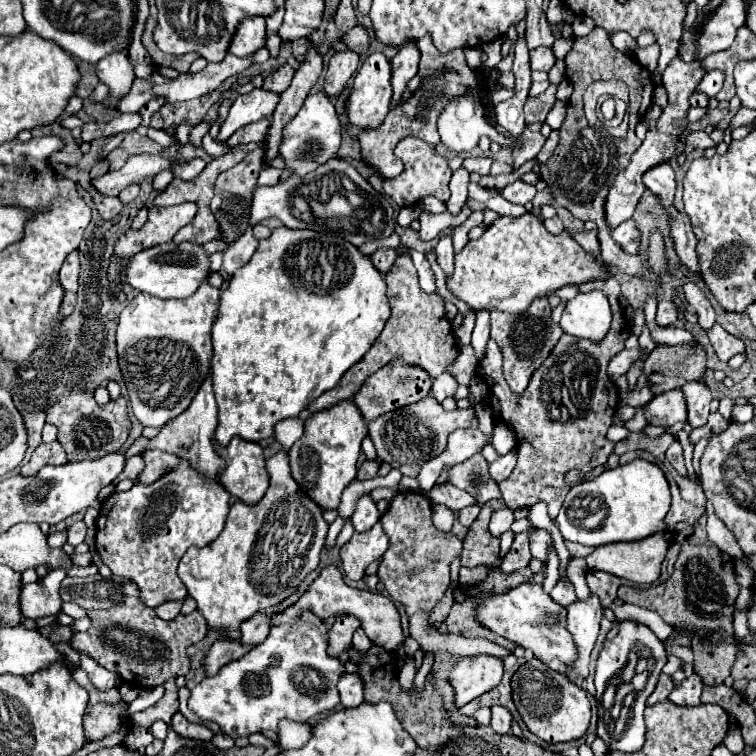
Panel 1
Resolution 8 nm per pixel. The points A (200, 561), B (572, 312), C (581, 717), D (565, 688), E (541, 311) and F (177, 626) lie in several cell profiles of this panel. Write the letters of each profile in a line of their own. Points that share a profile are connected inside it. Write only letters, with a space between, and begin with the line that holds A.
A
B
C D
E
F

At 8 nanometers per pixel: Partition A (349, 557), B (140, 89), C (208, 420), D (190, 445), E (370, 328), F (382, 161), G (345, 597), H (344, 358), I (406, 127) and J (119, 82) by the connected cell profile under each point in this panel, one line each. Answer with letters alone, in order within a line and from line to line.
A
B
C D
E H
F I
G
J

